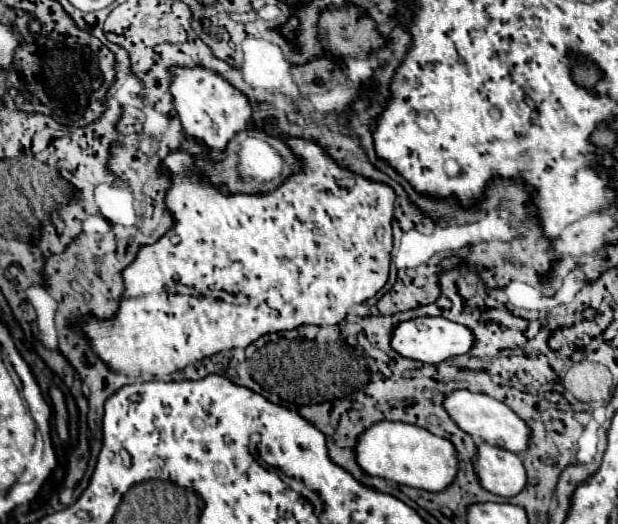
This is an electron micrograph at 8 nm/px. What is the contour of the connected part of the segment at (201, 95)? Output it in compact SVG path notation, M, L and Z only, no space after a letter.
M203 66L197 68L173 68L173 82L171 82L171 94L175 110L179 112L179 118L183 122L183 130L205 142L209 146L207 156L211 160L221 160L223 150L231 136L239 132L241 128L251 128L251 106L243 94L239 94L237 88L233 88L229 82L225 82L217 72L211 72Z

